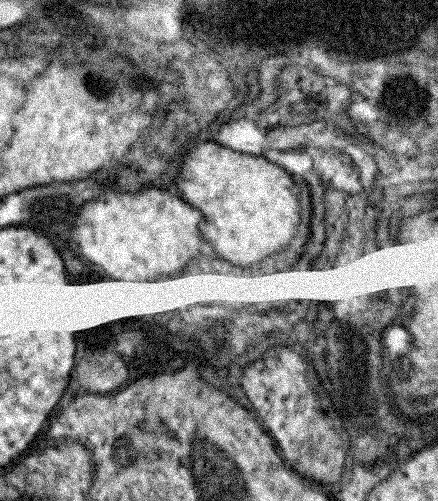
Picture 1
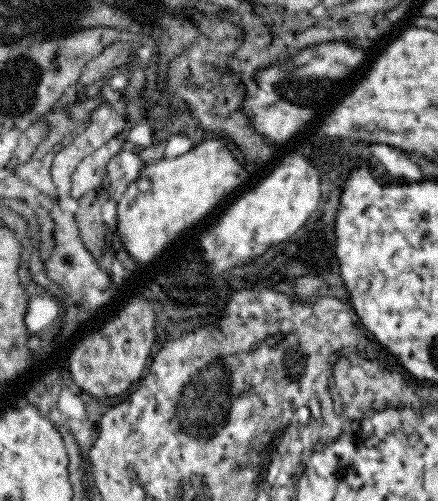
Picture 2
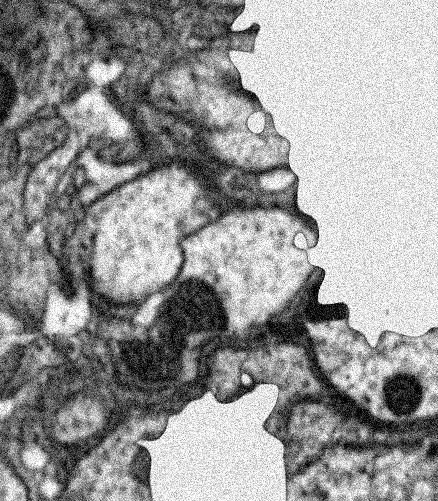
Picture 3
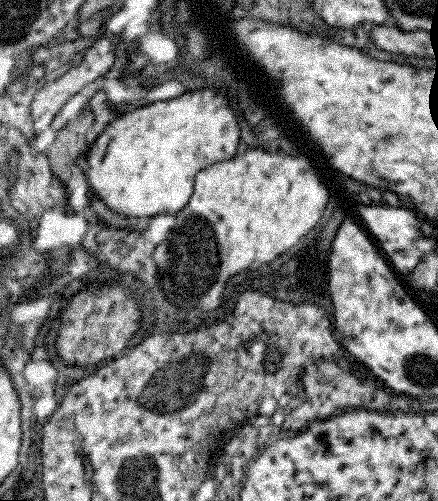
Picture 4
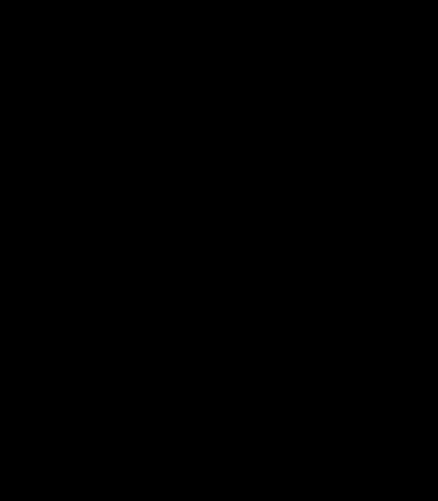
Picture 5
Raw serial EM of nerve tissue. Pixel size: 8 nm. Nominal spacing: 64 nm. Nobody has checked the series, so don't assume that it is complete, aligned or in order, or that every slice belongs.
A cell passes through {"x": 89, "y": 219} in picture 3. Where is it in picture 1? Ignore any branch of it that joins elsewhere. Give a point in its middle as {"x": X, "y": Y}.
{"x": 248, "y": 204}

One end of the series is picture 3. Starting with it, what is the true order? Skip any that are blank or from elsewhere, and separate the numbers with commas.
3, 4, 2, 1

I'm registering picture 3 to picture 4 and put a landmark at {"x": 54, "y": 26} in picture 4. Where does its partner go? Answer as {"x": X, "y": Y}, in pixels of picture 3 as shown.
{"x": 33, "y": 107}

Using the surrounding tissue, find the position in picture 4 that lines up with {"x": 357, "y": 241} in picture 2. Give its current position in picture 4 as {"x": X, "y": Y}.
{"x": 352, "y": 261}

